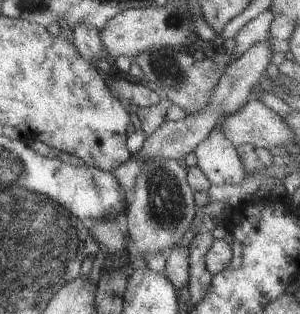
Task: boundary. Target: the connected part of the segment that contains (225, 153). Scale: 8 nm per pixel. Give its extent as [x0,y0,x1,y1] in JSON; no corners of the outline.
[193,115,246,185]

